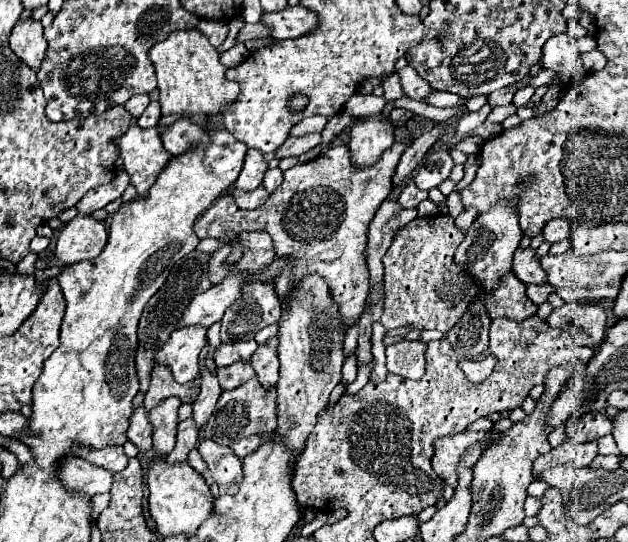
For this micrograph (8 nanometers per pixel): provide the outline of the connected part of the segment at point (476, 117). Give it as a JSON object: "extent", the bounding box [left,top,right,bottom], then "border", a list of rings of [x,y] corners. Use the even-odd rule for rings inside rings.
{"extent":[456,104,492,136],"border":[[[486,104],[486,106],[482,106],[478,112],[466,112],[466,114],[462,114],[462,116],[460,116],[460,120],[458,120],[456,134],[464,136],[464,134],[472,132],[476,126],[480,126],[480,124],[488,118],[490,110],[492,110],[492,106],[490,106],[490,104]]]}

